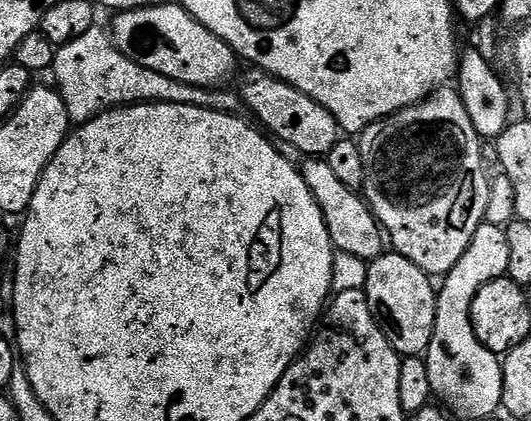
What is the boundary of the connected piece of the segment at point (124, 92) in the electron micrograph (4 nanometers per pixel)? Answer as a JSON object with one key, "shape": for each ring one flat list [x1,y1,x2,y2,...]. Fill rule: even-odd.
{"shape":[[91,28,86,30,86,34,82,34,82,38,74,38,74,42,59,45,50,69,51,75,56,75,54,87,60,93,62,102,66,102,66,114,73,125,90,122,112,108,149,102,198,106,233,114,245,111,243,99,235,91,228,92,227,87,186,86,186,82,174,82,174,78,166,78,166,74,158,74,154,70,146,70,146,66,138,66,138,62,126,58,126,54,118,50,111,35,105,29,103,32,102,28]]}

